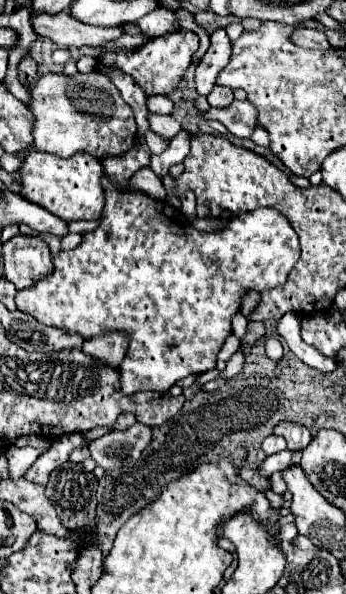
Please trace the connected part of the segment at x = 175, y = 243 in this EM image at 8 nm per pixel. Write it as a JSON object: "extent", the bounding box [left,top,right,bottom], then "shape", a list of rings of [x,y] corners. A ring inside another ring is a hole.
{"extent":[16,174,302,394],"shape":[[[108,174],[102,176],[102,188],[104,188],[104,194],[106,194],[106,204],[104,204],[98,228],[94,232],[84,232],[80,246],[76,246],[74,250],[54,254],[52,256],[54,272],[40,278],[30,288],[18,290],[16,306],[18,306],[18,310],[34,316],[44,326],[54,326],[54,328],[60,328],[60,330],[76,332],[84,340],[106,334],[106,332],[122,332],[130,340],[126,358],[120,364],[120,390],[122,390],[122,394],[134,394],[134,392],[140,392],[140,390],[168,392],[178,380],[182,380],[186,376],[196,376],[196,374],[202,374],[202,372],[208,372],[208,370],[216,368],[218,352],[224,346],[226,338],[232,334],[232,316],[240,312],[244,294],[248,294],[250,290],[266,292],[266,290],[272,290],[272,288],[278,288],[278,286],[286,284],[288,274],[292,272],[292,268],[300,260],[300,252],[302,252],[300,250],[300,240],[298,240],[298,234],[294,232],[290,220],[284,214],[280,214],[276,208],[256,208],[256,210],[250,210],[246,214],[238,214],[238,216],[230,218],[226,228],[222,228],[218,232],[198,232],[198,230],[192,228],[188,218],[184,214],[180,214],[176,208],[172,208],[168,202],[150,198],[146,192],[140,192],[140,190],[120,188],[120,186],[112,184]]]}

